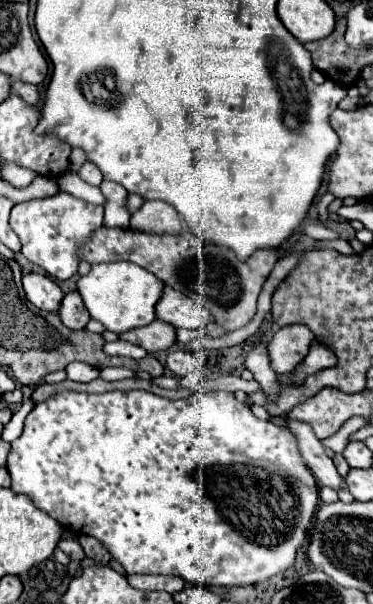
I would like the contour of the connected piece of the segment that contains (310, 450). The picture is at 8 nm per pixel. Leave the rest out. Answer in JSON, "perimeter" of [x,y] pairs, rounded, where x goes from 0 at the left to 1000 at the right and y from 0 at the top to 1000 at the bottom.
{"perimeter":[[[769,694],[769,707],[796,724],[807,757],[823,767],[823,773],[839,780],[839,786],[850,790],[850,796],[861,803],[877,803],[877,806],[898,810],[898,813],[920,810],[925,806],[925,793],[903,783],[887,757],[877,757],[861,730],[845,724],[845,717],[834,714],[834,707],[823,707],[823,700],[780,697],[780,694]]]}

